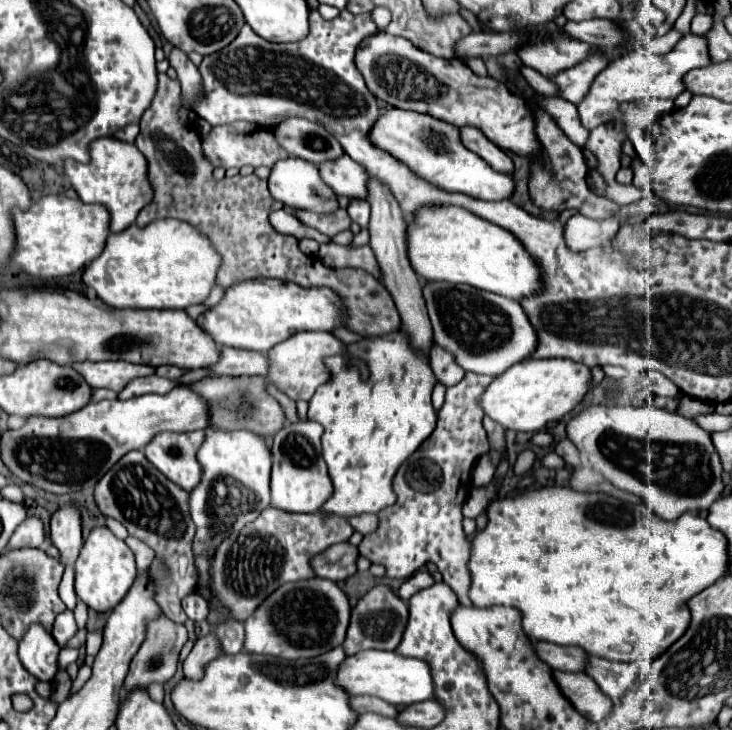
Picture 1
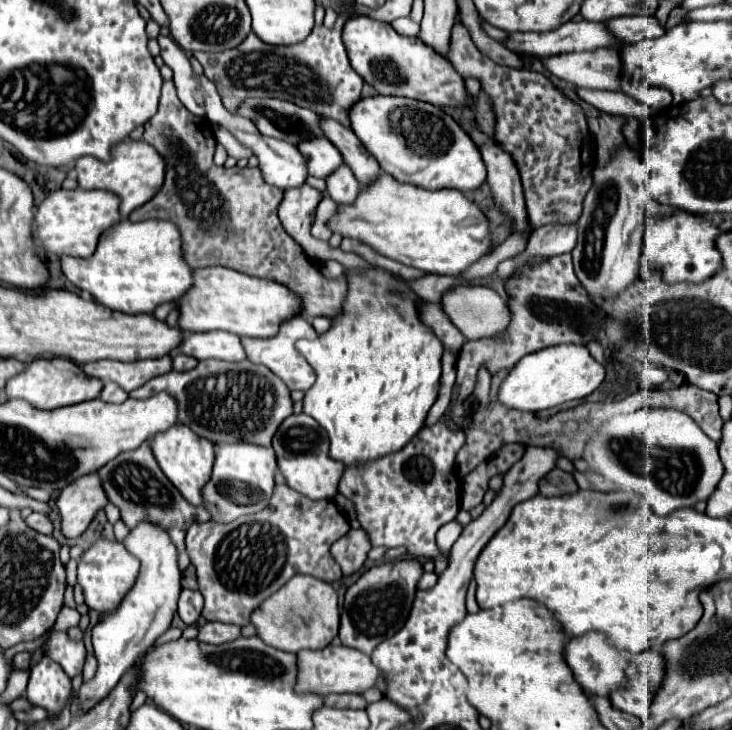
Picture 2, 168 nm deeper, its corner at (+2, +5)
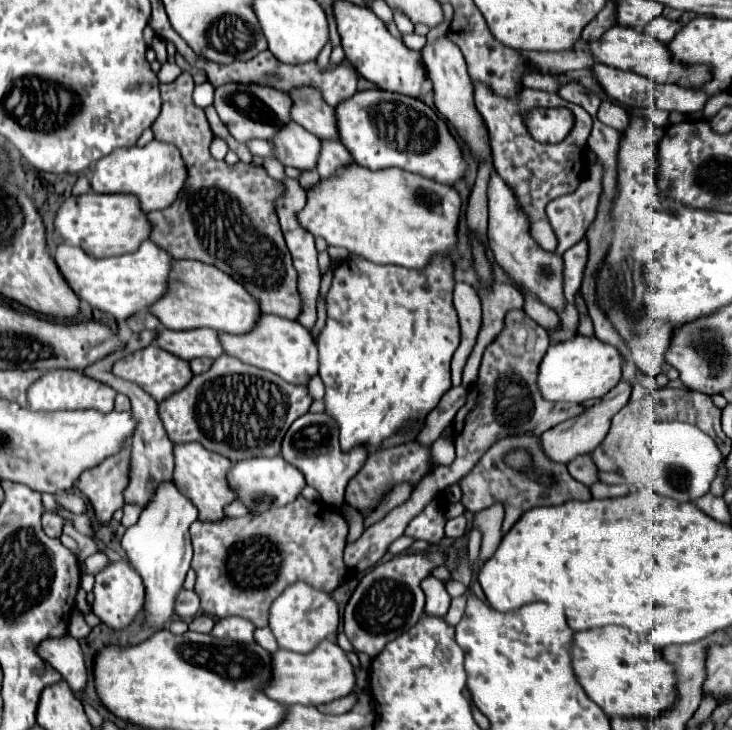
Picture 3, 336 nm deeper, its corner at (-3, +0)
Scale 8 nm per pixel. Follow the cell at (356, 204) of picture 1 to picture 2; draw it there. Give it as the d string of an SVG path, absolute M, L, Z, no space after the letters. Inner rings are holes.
M347 165L339 167L333 175L327 177L327 193L339 205L353 205L359 191L361 191L361 187L355 181L355 177Z

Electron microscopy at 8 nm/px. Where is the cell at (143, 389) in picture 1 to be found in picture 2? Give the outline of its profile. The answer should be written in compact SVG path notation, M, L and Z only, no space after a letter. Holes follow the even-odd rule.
M199 361L199 365L191 371L169 371L149 379L143 387L131 391L129 397L145 399L157 391L173 395L179 403L179 423L195 429L199 437L205 437L211 443L247 441L271 447L277 427L293 413L293 401L283 381L279 381L279 377L275 377L267 367L251 361Z

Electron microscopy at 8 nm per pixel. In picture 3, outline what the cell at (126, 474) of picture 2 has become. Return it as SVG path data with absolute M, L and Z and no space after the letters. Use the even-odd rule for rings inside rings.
M159 329L155 331L143 331L140 334L132 334L132 338L128 340L123 350L108 354L108 358L102 358L100 362L94 362L92 366L88 366L84 370L86 376L96 378L96 380L112 386L114 390L126 394L130 398L130 402L132 402L132 416L136 418L136 424L138 426L136 426L136 434L132 436L132 472L130 472L130 484L124 490L124 498L126 498L126 502L134 502L134 504L140 504L140 506L146 506L150 502L150 498L154 496L158 484L164 482L164 480L168 480L172 476L172 470L174 470L174 454L172 454L172 448L174 448L174 444L168 438L168 434L164 430L164 424L162 424L162 420L158 416L156 400L148 392L144 392L140 386L136 386L134 382L128 382L124 378L116 378L112 374L112 362L116 362L116 360L120 360L120 358L124 358L124 356L150 345L155 340L158 332Z

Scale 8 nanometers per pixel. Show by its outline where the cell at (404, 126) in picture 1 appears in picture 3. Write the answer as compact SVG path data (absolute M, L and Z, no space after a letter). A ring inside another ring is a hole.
M372 88L356 92L334 110L336 126L340 126L340 142L352 154L356 164L370 170L396 166L448 186L464 176L466 162L456 138L446 126L446 120L418 98Z

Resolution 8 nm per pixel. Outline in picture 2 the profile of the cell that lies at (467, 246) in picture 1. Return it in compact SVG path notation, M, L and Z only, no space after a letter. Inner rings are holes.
M383 173L375 185L361 189L355 205L339 205L339 213L331 219L329 227L333 233L371 245L393 261L437 275L461 275L489 255L493 247L493 233L485 213L461 191L427 191L397 183L387 173Z

